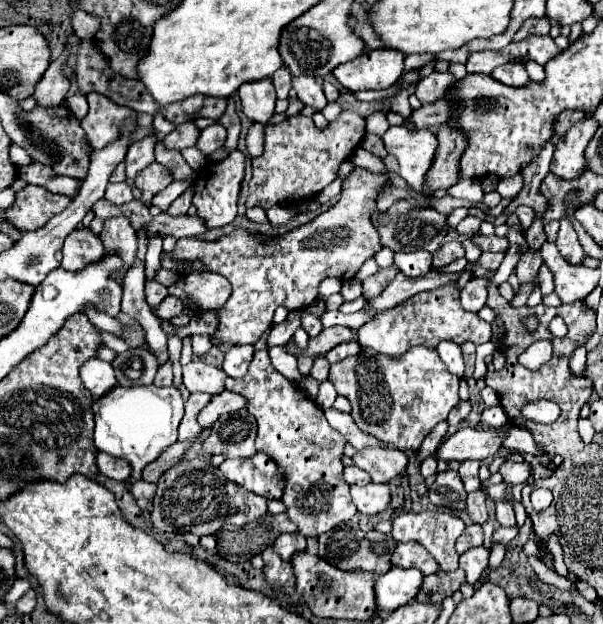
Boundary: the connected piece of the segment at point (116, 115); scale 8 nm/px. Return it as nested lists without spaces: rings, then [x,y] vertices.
[[[87,94],[89,100],[89,114],[81,120],[81,126],[85,130],[87,140],[91,140],[91,146],[95,150],[101,150],[105,146],[109,146],[111,142],[115,142],[120,136],[123,122],[127,118],[136,119],[138,114],[126,106],[118,105],[103,94]]]

